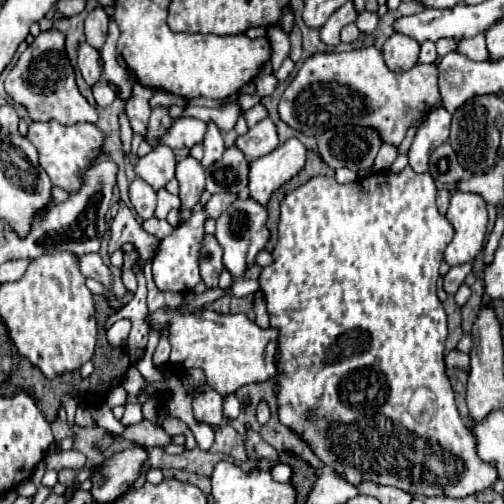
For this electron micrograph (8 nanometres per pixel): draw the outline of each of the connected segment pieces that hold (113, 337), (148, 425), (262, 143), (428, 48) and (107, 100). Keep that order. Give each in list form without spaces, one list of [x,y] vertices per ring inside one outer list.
[[[115,321],[115,325],[107,331],[109,347],[123,347],[127,343],[127,335],[131,329],[131,321]]]
[[[147,419],[141,421],[139,425],[129,425],[121,437],[135,441],[139,445],[145,445],[145,447],[163,447],[171,441],[171,437],[163,431],[163,427],[147,421]]]
[[[269,117],[263,119],[261,123],[257,123],[255,127],[251,127],[247,135],[241,135],[237,139],[237,147],[245,153],[245,157],[249,161],[255,161],[261,155],[271,153],[277,145],[279,145],[277,129]]]
[[[425,41],[421,45],[421,53],[419,53],[419,63],[435,63],[437,61],[437,49],[435,43]]]
[[[99,81],[99,83],[93,87],[93,97],[95,97],[95,101],[97,101],[99,107],[107,107],[107,105],[111,105],[111,103],[117,99],[115,91],[113,91],[107,83],[103,83],[103,81]]]

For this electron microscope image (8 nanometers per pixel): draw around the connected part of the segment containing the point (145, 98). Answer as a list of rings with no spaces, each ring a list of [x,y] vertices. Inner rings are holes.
[[[139,83],[133,89],[133,97],[125,105],[125,113],[131,121],[131,127],[135,133],[143,135],[147,133],[147,119],[149,119],[149,91],[147,87],[141,87]]]

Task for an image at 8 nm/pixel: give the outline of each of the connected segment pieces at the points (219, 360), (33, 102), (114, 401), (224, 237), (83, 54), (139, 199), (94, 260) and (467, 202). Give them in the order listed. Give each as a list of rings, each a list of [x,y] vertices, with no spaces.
[[[159,309],[147,317],[147,323],[161,329],[169,325],[171,333],[171,363],[179,369],[201,367],[207,377],[207,385],[219,395],[235,393],[249,383],[263,383],[277,377],[277,337],[275,327],[261,329],[249,321],[247,315],[221,315],[215,311],[179,313],[177,309]]]
[[[57,29],[41,31],[35,41],[21,53],[5,79],[5,91],[17,105],[27,109],[33,121],[55,119],[61,125],[75,125],[81,121],[97,123],[95,107],[91,107],[77,89],[75,71],[65,53],[65,35]]]
[[[121,385],[119,387],[113,387],[111,393],[109,393],[109,397],[107,397],[107,405],[113,409],[113,407],[125,405],[125,403],[127,403],[127,391]]]
[[[247,197],[247,199],[235,199],[229,209],[225,209],[219,217],[217,217],[217,231],[215,237],[219,241],[219,245],[223,247],[223,265],[225,269],[239,279],[253,263],[259,251],[265,249],[271,233],[265,225],[267,221],[267,209],[263,205],[259,205],[255,199]]]
[[[81,43],[77,55],[79,55],[79,69],[83,73],[83,79],[87,81],[87,85],[93,87],[101,79],[101,71],[103,71],[99,65],[99,51],[87,43]]]
[[[135,179],[129,185],[129,197],[131,197],[131,205],[137,211],[139,219],[151,219],[155,213],[155,205],[157,205],[157,195],[153,191],[151,185],[147,185],[143,179]]]
[[[97,253],[81,255],[79,257],[79,265],[81,265],[81,273],[85,277],[91,277],[91,279],[99,281],[105,287],[113,285],[113,273],[111,273],[111,269],[103,263],[103,259]]]
[[[455,191],[445,217],[455,229],[455,237],[445,249],[445,261],[449,265],[473,263],[487,233],[485,201],[475,193]]]

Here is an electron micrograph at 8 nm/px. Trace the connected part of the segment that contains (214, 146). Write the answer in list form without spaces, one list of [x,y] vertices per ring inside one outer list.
[[[209,123],[207,127],[207,135],[205,135],[205,141],[203,141],[203,149],[205,149],[205,155],[201,159],[201,165],[203,169],[211,167],[213,163],[217,163],[225,151],[225,145],[223,145],[223,139],[221,139],[221,133],[219,129],[215,129],[215,125]]]

